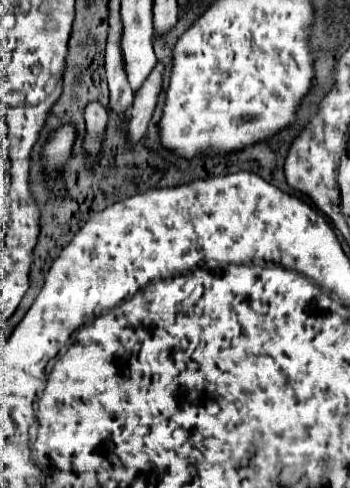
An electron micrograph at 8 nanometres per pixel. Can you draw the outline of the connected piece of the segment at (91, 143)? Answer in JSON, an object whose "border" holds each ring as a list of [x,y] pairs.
{"border":[[[92,101],[86,105],[84,111],[86,119],[86,129],[88,129],[88,139],[86,139],[86,151],[88,153],[98,153],[100,151],[100,137],[104,133],[104,127],[108,123],[108,113],[102,103]]]}

